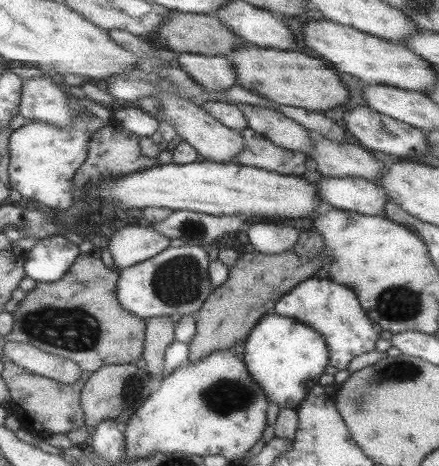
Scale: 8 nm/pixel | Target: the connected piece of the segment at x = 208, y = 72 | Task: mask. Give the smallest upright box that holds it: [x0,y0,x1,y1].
[177,52,237,90]

